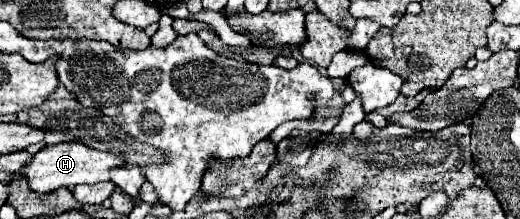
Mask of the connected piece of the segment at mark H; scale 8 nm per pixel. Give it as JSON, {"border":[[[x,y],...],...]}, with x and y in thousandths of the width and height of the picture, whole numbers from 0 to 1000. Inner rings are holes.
{"border":[[[115,648],[115,658],[104,658],[104,667],[81,676],[58,731],[58,749],[46,758],[46,776],[38,795],[54,813],[62,868],[69,868],[69,877],[104,877],[115,849],[142,858],[146,840],[204,831],[208,785],[215,785],[223,767],[250,767],[250,749],[235,712],[227,712],[219,694],[181,685],[181,676],[173,676],[165,658],[154,658],[154,648]]]}

